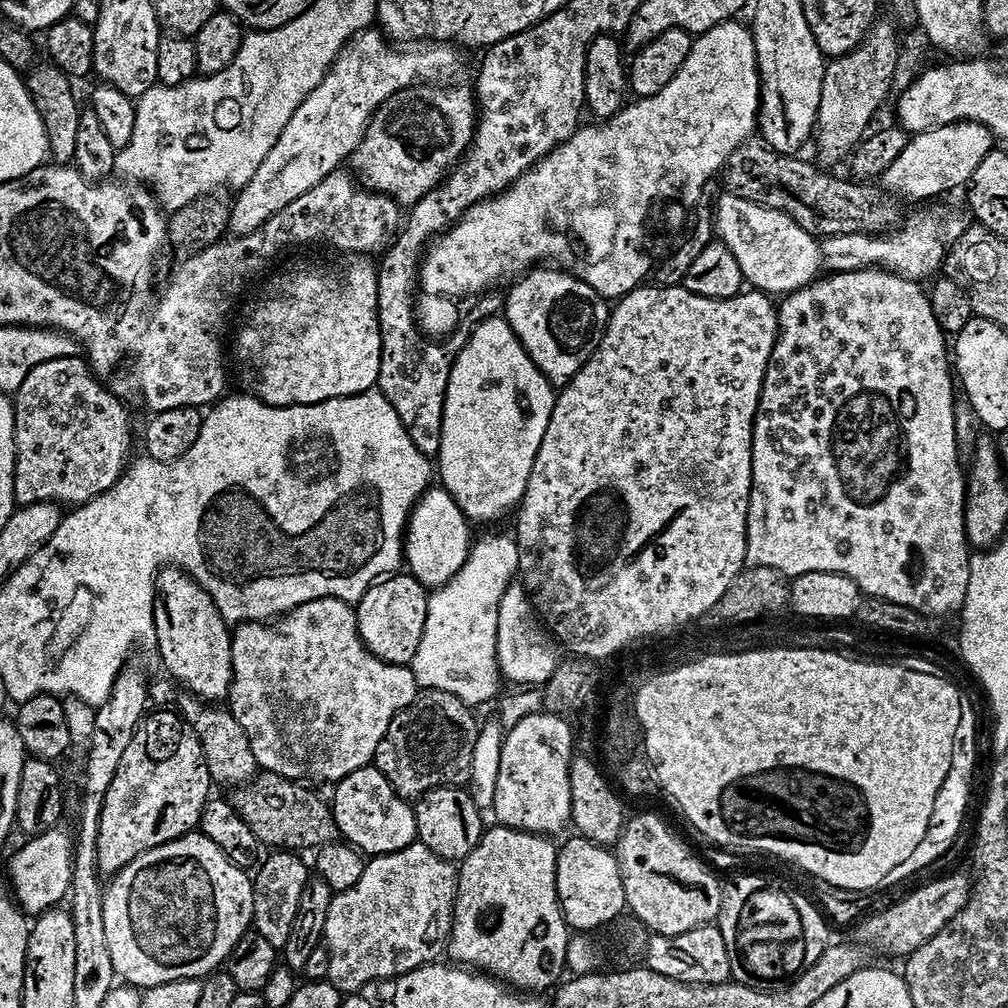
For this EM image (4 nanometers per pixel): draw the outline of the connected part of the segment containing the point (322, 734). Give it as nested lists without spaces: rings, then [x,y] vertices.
[[[331,598],[326,600],[315,600],[309,604],[304,604],[300,609],[293,611],[291,614],[285,615],[282,623],[285,624],[284,627],[280,626],[278,628],[268,628],[272,626],[265,626],[260,622],[249,622],[235,629],[232,637],[232,686],[230,689],[230,701],[232,700],[232,704],[230,703],[230,711],[232,711],[234,714],[234,718],[238,722],[238,726],[242,726],[242,730],[246,730],[246,738],[250,738],[250,750],[254,750],[254,758],[256,759],[256,763],[261,769],[263,769],[264,772],[273,772],[276,776],[284,777],[285,780],[294,780],[297,782],[309,782],[308,780],[325,780],[325,782],[330,784],[330,786],[336,786],[348,775],[352,775],[355,771],[369,767],[369,765],[375,761],[376,755],[378,754],[378,746],[386,738],[386,734],[392,725],[393,718],[395,718],[399,712],[404,712],[407,710],[407,708],[412,707],[412,705],[415,704],[418,699],[418,685],[416,682],[416,676],[412,673],[411,667],[401,666],[398,664],[386,664],[384,661],[378,659],[377,656],[373,656],[372,653],[368,651],[368,647],[364,645],[364,639],[362,639],[360,636],[357,613],[354,611],[353,605],[351,604],[344,604],[340,600],[333,600]]]

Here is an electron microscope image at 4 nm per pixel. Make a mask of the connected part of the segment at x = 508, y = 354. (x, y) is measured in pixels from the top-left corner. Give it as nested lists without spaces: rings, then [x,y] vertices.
[[[503,315],[477,324],[472,340],[455,357],[450,375],[451,396],[444,401],[448,417],[438,455],[439,479],[444,479],[444,491],[453,496],[469,521],[500,520],[528,492],[542,438],[550,430],[556,409],[557,389],[540,373]]]

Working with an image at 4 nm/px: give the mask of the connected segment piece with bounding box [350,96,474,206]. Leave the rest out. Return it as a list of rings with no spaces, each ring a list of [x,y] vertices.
[[[440,96],[440,100],[432,100],[432,104],[444,104],[444,112],[448,112],[448,116],[452,116],[454,122],[440,124],[440,128],[432,128],[429,136],[428,124],[420,124],[420,128],[424,128],[424,138],[436,143],[440,148],[414,148],[416,146],[410,146],[408,142],[401,140],[400,117],[406,113],[403,107],[385,107],[368,125],[367,130],[372,133],[372,136],[368,136],[368,144],[361,140],[359,148],[350,160],[350,164],[356,167],[355,175],[364,188],[388,196],[400,206],[405,204],[415,206],[424,196],[429,196],[440,187],[442,181],[449,175],[450,169],[471,145],[474,128],[471,123],[468,125],[464,121],[472,116],[470,105],[450,96]]]

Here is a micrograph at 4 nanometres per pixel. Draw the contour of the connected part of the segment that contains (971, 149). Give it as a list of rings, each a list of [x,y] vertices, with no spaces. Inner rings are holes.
[[[965,122],[948,125],[945,128],[933,128],[930,132],[922,132],[909,139],[902,154],[899,154],[897,160],[883,172],[882,181],[896,196],[905,196],[908,200],[936,200],[939,196],[944,196],[947,192],[962,187],[964,183],[968,184],[973,179],[975,171],[993,149],[992,131],[984,124]]]

